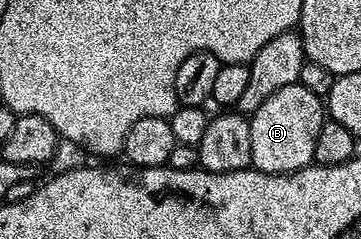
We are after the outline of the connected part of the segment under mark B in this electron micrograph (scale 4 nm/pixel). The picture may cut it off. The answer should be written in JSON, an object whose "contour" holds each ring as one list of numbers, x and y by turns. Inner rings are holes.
{"contour":[[297,81,273,92,273,96,269,96,269,100,265,100,265,104,250,115,250,120,253,132,252,167,266,174,297,172,315,161,317,135,325,121,325,102]]}

